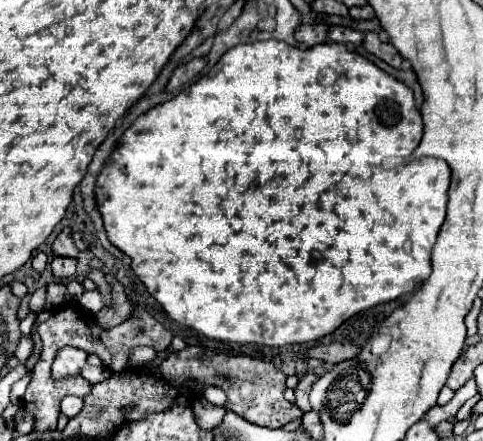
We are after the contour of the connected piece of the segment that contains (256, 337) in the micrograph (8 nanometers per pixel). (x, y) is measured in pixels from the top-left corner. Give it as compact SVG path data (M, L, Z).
M278 40L238 44L194 86L148 110L124 132L118 150L96 181L98 210L104 214L110 242L132 258L132 270L172 320L224 342L264 346L314 342L332 334L350 316L414 292L430 276L430 250L446 216L446 192L452 174L444 160L412 156L412 150L420 144L422 126L422 114L414 104L414 90L380 70L368 58L350 52L344 44L326 42L308 50Z

